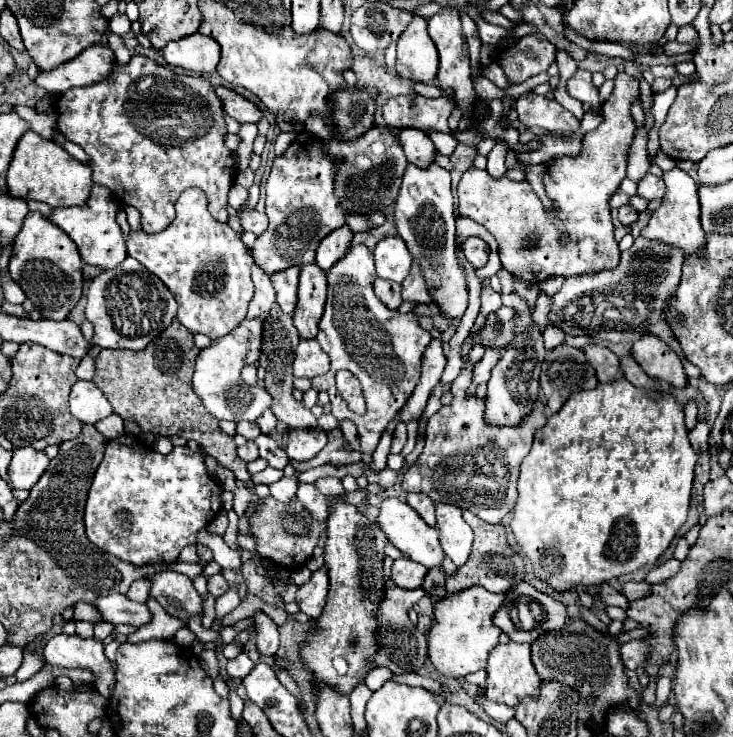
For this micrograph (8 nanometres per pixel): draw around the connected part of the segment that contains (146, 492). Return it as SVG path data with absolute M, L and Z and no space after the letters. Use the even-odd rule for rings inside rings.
M132 434L108 442L84 508L86 538L134 566L174 562L182 548L196 544L198 532L220 512L222 488L210 482L202 456L188 446L160 454Z

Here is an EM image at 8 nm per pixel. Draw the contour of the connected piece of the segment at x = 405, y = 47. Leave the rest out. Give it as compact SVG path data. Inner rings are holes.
M416 16L414 22L398 38L396 72L410 82L430 84L438 72L438 52L428 36L426 20Z

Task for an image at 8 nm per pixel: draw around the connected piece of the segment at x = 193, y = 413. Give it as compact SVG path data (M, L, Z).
M174 320L140 352L102 350L96 356L96 374L92 382L108 396L114 412L124 420L136 422L142 434L168 438L182 436L186 440L194 440L198 446L204 446L208 456L212 456L220 466L232 470L234 476L254 492L256 484L252 482L246 464L236 456L234 438L218 426L218 420L206 412L202 400L198 400L192 390L194 360L198 352L200 350L194 346L194 334Z

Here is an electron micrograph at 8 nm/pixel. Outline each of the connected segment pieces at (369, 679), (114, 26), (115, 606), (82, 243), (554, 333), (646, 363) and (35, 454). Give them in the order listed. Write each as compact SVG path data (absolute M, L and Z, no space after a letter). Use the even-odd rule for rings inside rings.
M378 667L370 671L366 676L366 686L370 690L378 690L386 681L393 677L393 673L386 667Z
M115 14L109 22L110 33L123 35L131 29L131 22L125 14Z
M110 594L96 600L96 606L104 620L110 624L132 624L136 628L152 620L152 612L146 604L134 602L124 594Z
M94 186L90 200L84 208L80 206L72 206L72 208L54 208L52 214L48 216L48 220L52 224L56 224L58 228L62 228L78 246L80 256L86 264L98 266L102 270L112 270L116 266L122 264L122 260L126 258L126 244L120 232L120 226L116 222L116 210L118 210L118 200L116 196L102 186Z
M548 326L548 328L544 330L544 346L546 346L548 350L554 348L554 346L560 346L560 344L564 342L564 336L566 336L566 334L562 334L562 328Z
M644 336L632 346L632 356L652 378L666 380L676 388L684 388L688 378L682 370L682 362L676 352L658 336Z
M24 446L18 450L14 448L8 468L8 478L12 488L30 490L38 482L42 472L48 468L48 464L50 464L48 456L40 450L34 450L32 446Z

